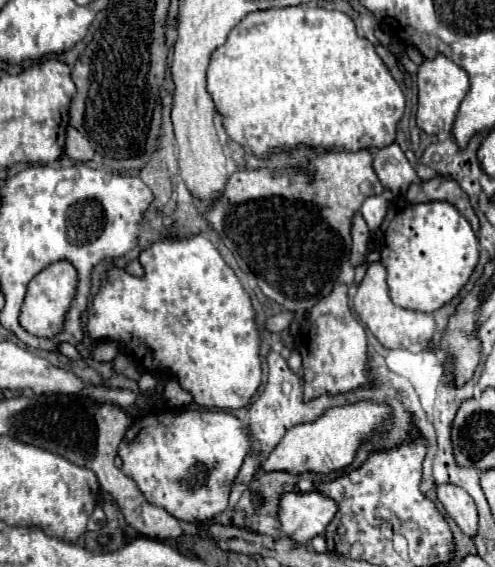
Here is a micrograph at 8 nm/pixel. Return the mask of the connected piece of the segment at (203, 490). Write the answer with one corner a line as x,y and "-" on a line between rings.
182,409
172,415
172,411
162,411
156,415
146,415
136,419
124,441
120,443
118,455
122,457
122,473
136,481
144,497
158,507
164,507
170,515
186,523
206,523
228,507
228,495
232,481
236,479
244,457
252,449
252,435
242,421
228,411
204,411
204,409

